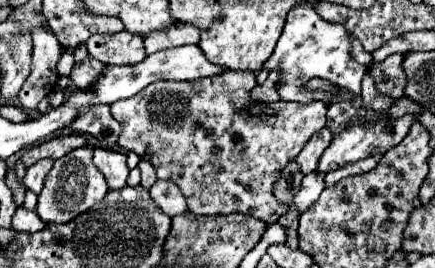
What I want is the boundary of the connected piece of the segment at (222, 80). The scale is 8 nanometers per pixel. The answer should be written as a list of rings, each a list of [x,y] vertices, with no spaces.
[[[224,71],[218,77],[202,77],[198,81],[156,81],[142,89],[142,93],[110,105],[114,119],[122,125],[118,145],[126,151],[134,151],[140,159],[150,161],[158,179],[174,181],[184,193],[190,213],[246,213],[260,221],[274,223],[286,211],[272,195],[278,171],[302,151],[314,133],[326,127],[328,105],[322,101],[312,101],[308,105],[290,101],[258,105],[250,99],[254,85],[254,73],[234,71]]]

